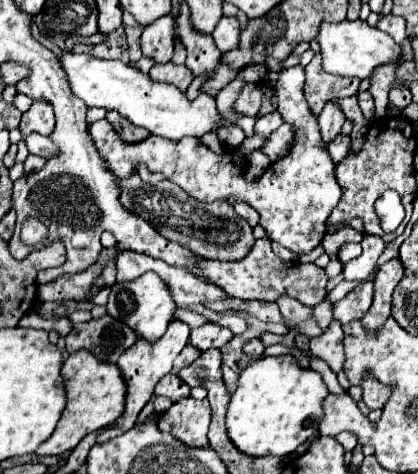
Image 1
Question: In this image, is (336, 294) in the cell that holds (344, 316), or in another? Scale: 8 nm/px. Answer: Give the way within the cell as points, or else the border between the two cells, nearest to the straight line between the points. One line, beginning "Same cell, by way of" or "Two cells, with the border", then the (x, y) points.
Two cells, with the border (332, 304), (343, 300), (361, 282)

